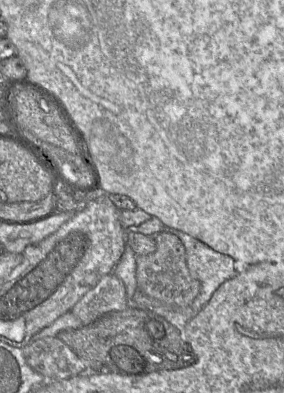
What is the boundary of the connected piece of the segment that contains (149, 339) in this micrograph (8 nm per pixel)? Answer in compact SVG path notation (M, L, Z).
M130 304L124 310L106 314L90 325L62 331L57 337L85 363L87 372L149 374L180 369L191 363L189 345L180 325L174 325L148 309Z

